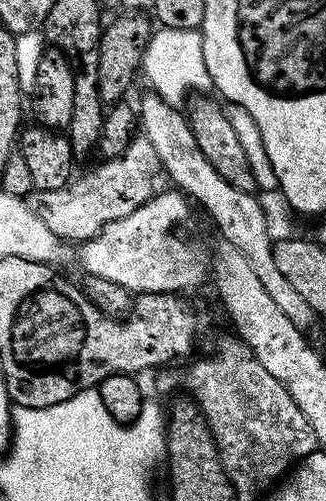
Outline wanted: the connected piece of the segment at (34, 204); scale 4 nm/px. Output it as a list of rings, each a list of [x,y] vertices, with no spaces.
[[[143,133],[133,137],[120,156],[104,159],[100,164],[97,171],[89,173],[88,179],[77,178],[62,189],[33,190],[26,196],[30,210],[62,241],[94,238],[107,222],[126,218],[158,191],[156,174],[159,176],[162,171],[160,158]]]

